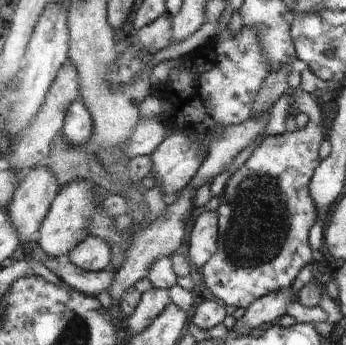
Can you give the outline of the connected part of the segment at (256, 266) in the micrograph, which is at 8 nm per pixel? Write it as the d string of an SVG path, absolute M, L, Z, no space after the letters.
M292 99L300 113L304 113L308 121L305 127L281 135L267 136L259 143L251 159L245 163L229 179L225 194L219 198L219 251L200 272L206 286L219 300L235 308L245 308L245 311L259 297L279 291L287 283L295 279L299 269L311 261L310 245L307 245L307 231L314 226L317 212L314 200L311 199L309 184L318 168L320 159L317 150L325 139L327 122L322 116L316 102L307 103L307 99Z

